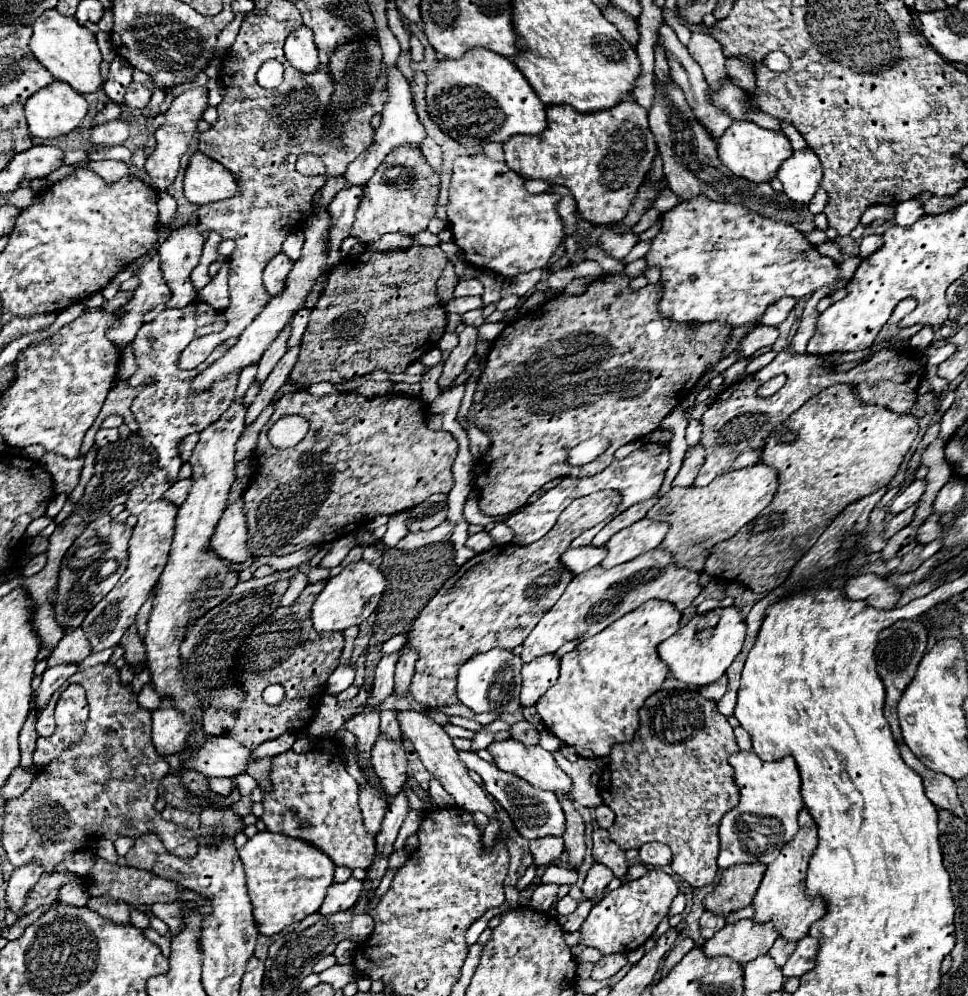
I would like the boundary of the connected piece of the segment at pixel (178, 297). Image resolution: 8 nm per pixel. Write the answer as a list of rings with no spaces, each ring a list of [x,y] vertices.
[[[194,224],[172,228],[170,236],[158,248],[164,280],[172,290],[172,300],[166,304],[166,308],[186,306],[196,298],[196,290],[190,284],[190,272],[198,266],[202,248],[204,236]]]

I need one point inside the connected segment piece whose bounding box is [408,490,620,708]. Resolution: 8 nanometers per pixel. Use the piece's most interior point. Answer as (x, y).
(497, 598)

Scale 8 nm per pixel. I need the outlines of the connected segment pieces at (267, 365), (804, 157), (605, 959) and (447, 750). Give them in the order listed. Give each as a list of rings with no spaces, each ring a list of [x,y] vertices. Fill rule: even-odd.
[[[290,324],[278,334],[278,338],[270,344],[270,348],[260,358],[260,362],[258,362],[258,374],[256,374],[256,380],[260,384],[268,378],[268,374],[280,362],[280,358],[286,354],[286,340],[288,340],[288,336],[290,336]]]
[[[810,148],[794,150],[792,158],[788,158],[784,166],[780,166],[776,176],[782,182],[788,198],[798,204],[808,204],[818,190],[822,178],[822,164]]]
[[[608,954],[608,956],[602,956],[600,962],[594,966],[590,978],[594,978],[594,980],[610,978],[610,976],[614,976],[626,962],[628,962],[626,954]]]
[[[404,710],[398,714],[398,722],[400,722],[400,728],[402,728],[402,734],[404,738],[410,738],[420,760],[424,762],[426,770],[438,778],[444,786],[444,790],[454,796],[456,804],[462,808],[462,810],[468,810],[468,812],[482,812],[486,814],[488,818],[494,818],[498,820],[498,812],[494,808],[494,802],[492,798],[484,792],[482,786],[478,786],[470,776],[468,776],[468,770],[466,766],[458,760],[458,754],[456,754],[456,748],[452,744],[452,738],[444,732],[444,728],[440,724],[436,724],[432,718],[428,718],[426,714],[420,714],[416,710]]]

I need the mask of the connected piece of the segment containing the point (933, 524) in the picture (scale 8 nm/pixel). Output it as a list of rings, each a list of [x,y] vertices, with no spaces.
[[[933,513],[919,529],[919,543],[928,544],[940,536],[940,514]]]

